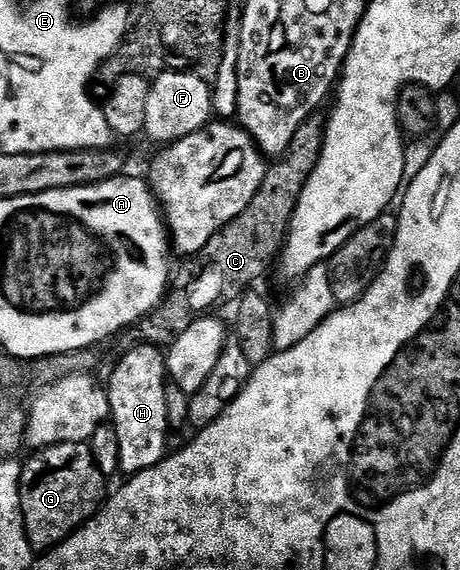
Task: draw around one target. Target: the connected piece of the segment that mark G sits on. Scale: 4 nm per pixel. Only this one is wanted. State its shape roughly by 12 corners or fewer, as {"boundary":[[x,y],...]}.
{"boundary":[[88,442],[21,468],[29,546],[52,550],[105,504]]}

